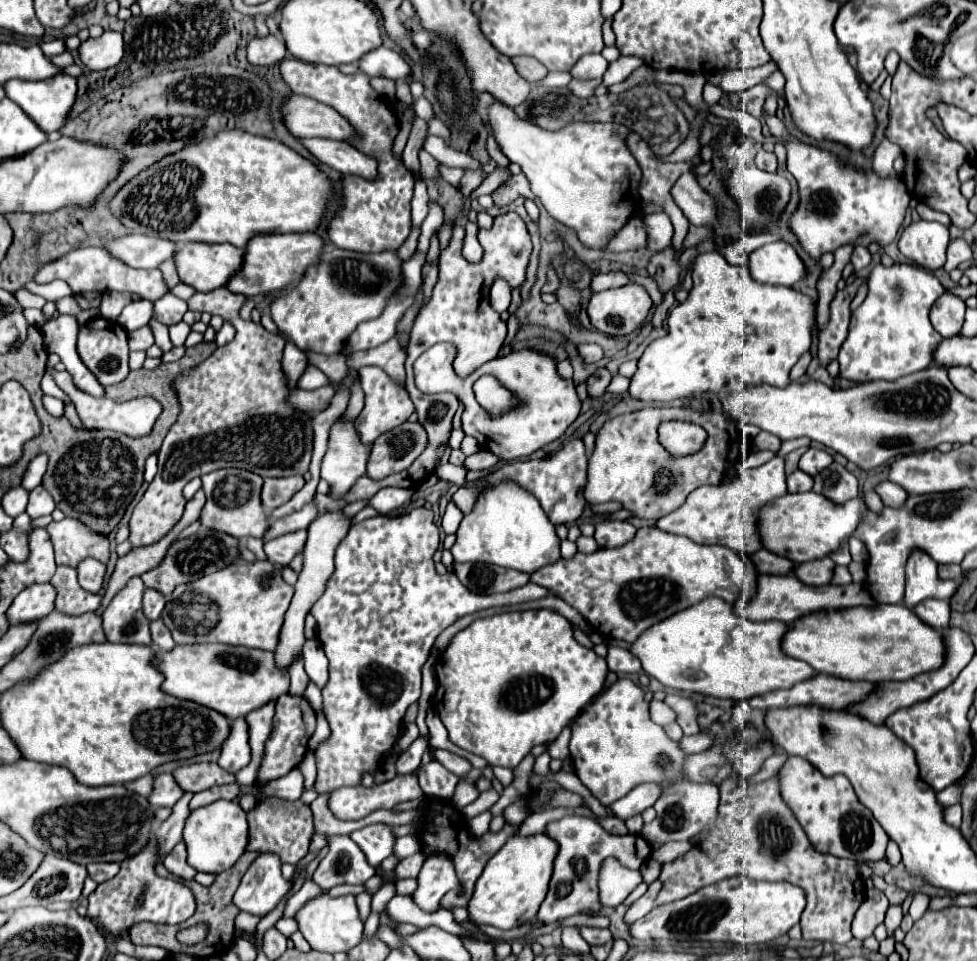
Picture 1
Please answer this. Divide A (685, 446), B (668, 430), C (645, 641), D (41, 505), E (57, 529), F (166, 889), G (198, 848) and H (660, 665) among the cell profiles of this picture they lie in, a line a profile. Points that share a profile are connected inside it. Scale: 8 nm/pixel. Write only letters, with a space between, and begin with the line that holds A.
A B
C H
D
E
F
G

